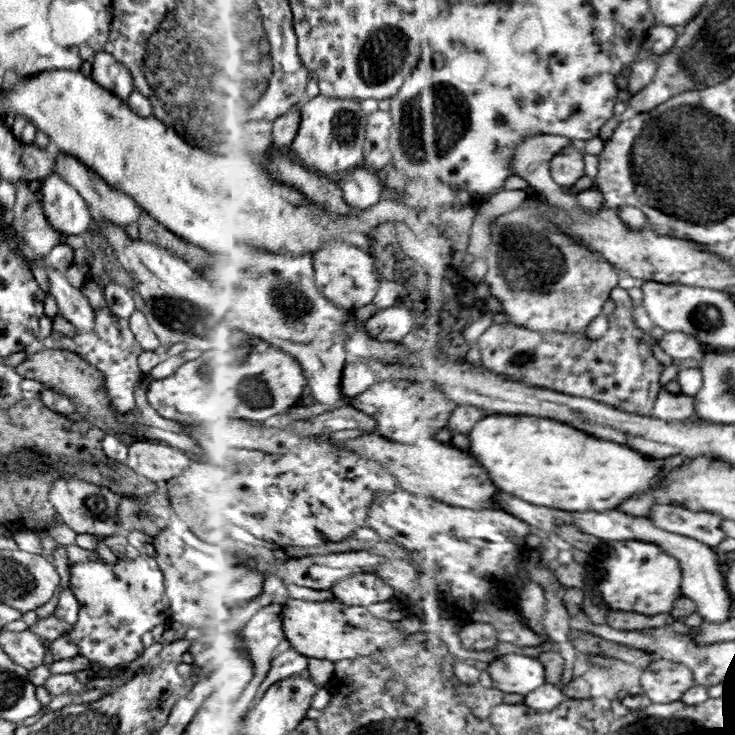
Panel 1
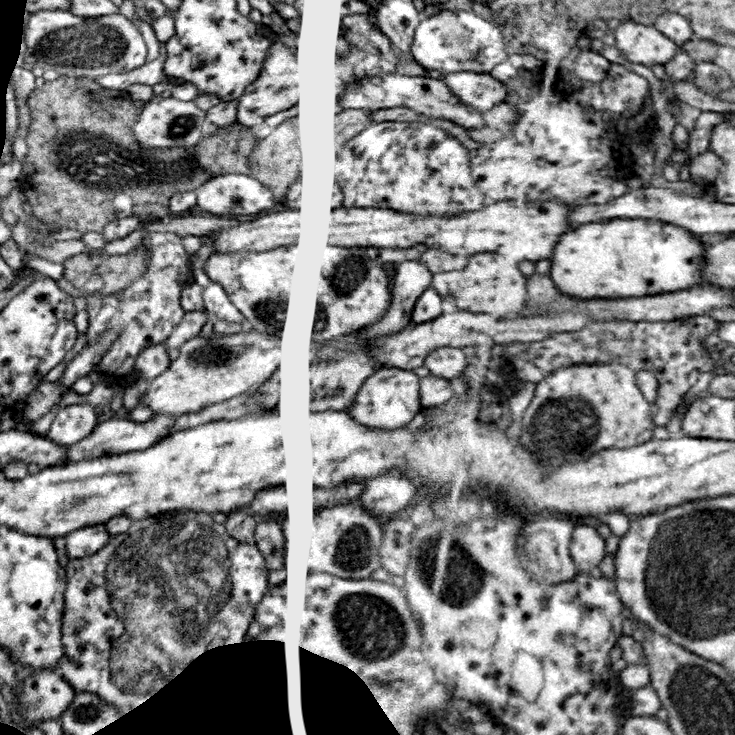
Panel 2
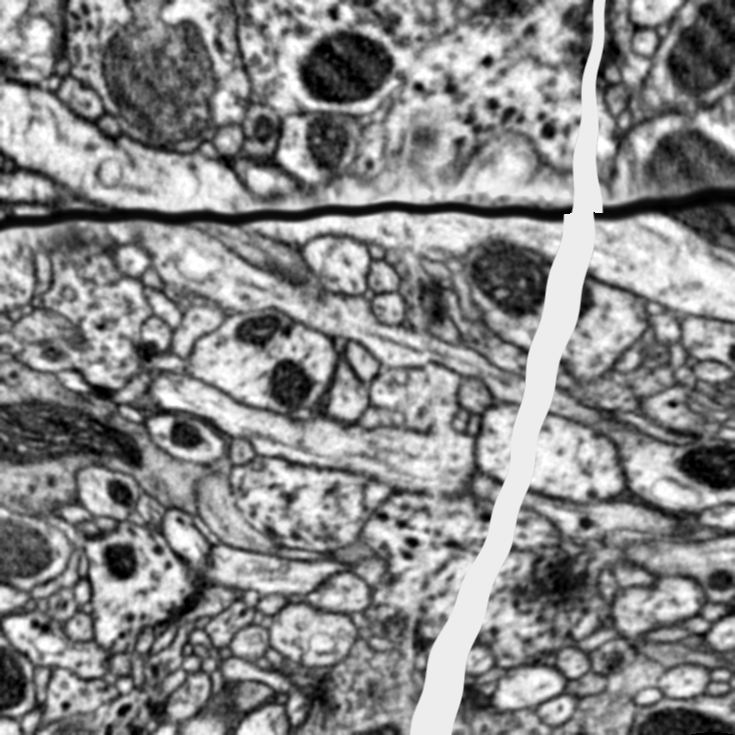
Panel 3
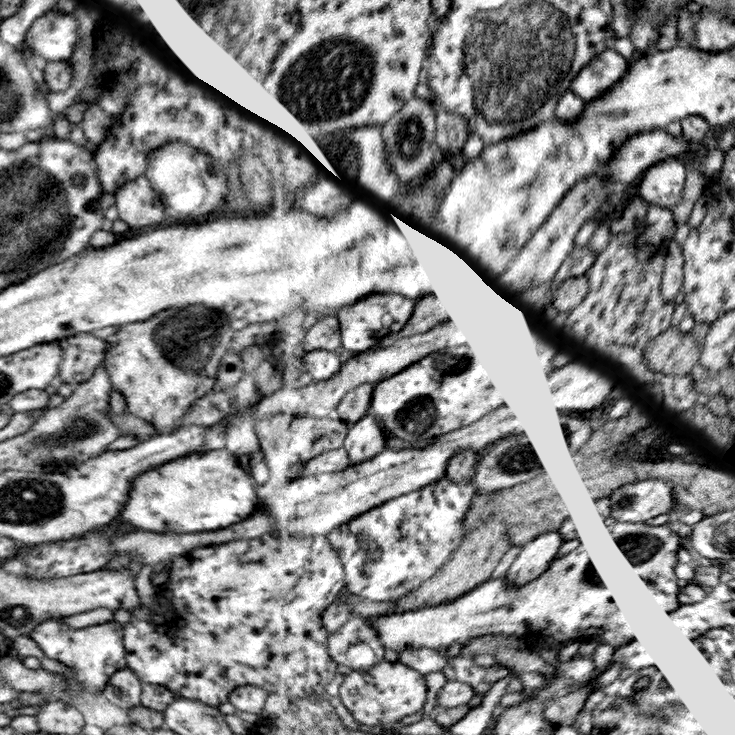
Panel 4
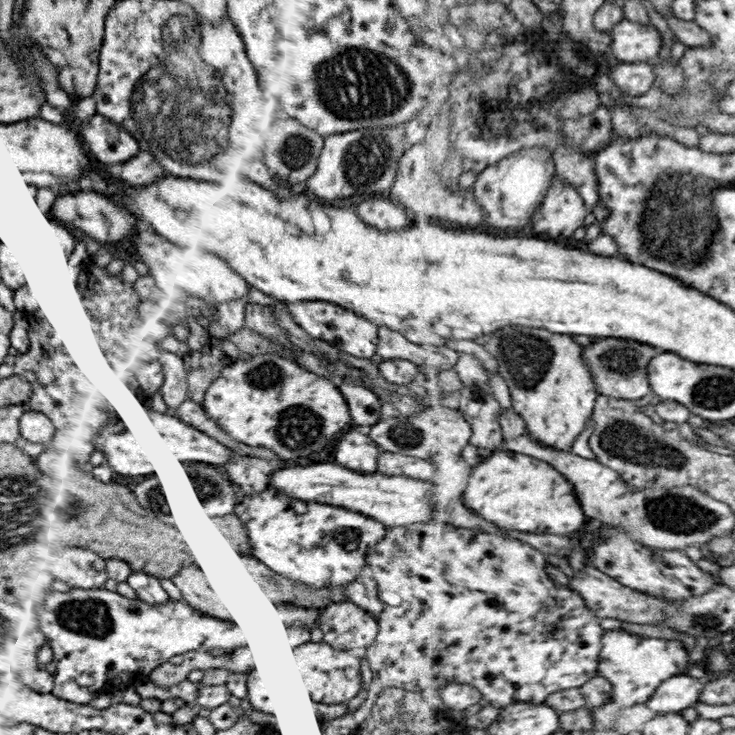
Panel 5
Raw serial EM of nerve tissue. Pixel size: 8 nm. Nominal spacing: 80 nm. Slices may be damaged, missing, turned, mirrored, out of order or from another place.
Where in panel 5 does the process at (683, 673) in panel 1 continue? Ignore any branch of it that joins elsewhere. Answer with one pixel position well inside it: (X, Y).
(666, 730)

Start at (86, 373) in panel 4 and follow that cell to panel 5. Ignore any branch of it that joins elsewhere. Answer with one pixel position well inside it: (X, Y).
(620, 367)

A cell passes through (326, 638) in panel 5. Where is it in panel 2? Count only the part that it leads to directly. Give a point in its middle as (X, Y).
(481, 90)

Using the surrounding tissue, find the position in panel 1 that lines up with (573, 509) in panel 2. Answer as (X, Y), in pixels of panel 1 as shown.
(551, 197)

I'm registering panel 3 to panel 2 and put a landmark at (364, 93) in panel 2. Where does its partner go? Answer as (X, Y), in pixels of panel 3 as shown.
(242, 565)

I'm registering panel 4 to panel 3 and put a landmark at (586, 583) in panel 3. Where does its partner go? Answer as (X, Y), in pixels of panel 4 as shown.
(147, 619)

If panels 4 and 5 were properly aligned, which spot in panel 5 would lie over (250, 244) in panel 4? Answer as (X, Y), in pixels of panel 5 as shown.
(453, 263)

